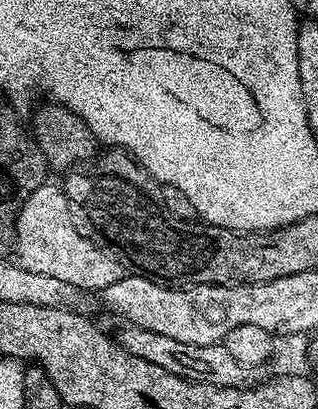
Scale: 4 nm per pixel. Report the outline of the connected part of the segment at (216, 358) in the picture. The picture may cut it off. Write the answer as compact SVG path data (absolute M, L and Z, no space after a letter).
M126 326L122 333L117 333L116 339L124 350L136 354L136 358L144 358L144 362L164 366L164 370L177 376L225 388L233 388L243 383L242 364L236 362L236 358L232 358L232 354L228 354L225 343L196 346L188 342L176 342L176 338L168 338L165 334L156 334L156 330L144 330L133 326Z

